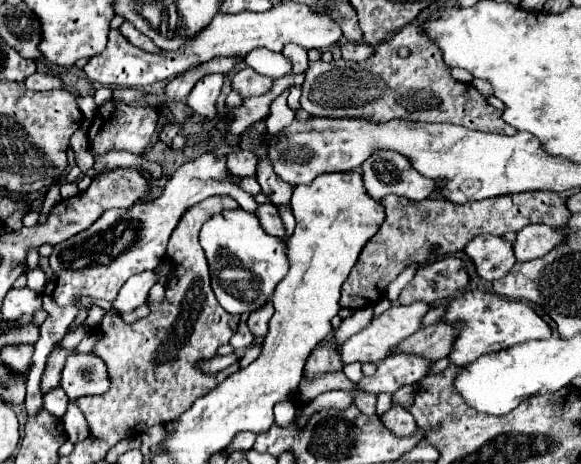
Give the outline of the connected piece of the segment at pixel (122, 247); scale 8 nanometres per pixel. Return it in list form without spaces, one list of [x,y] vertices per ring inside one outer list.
[[[201,152],[195,158],[191,158],[187,164],[179,166],[179,170],[167,180],[167,186],[155,200],[139,202],[129,210],[109,210],[85,232],[79,232],[77,236],[73,236],[73,240],[65,240],[53,246],[49,264],[57,278],[57,306],[43,306],[49,312],[49,316],[45,324],[41,324],[41,336],[35,344],[33,364],[27,374],[25,408],[29,414],[39,412],[43,408],[41,376],[45,370],[45,360],[51,354],[51,346],[63,340],[69,324],[77,316],[77,308],[75,308],[77,298],[93,296],[95,300],[113,302],[119,288],[131,276],[141,274],[145,270],[153,270],[165,258],[167,240],[173,228],[177,226],[179,218],[183,216],[183,212],[189,206],[213,194],[229,194],[241,204],[243,210],[257,214],[259,204],[255,202],[253,195],[243,192],[237,184],[229,182],[229,176],[231,174],[227,168],[227,156],[215,156],[215,152]]]

